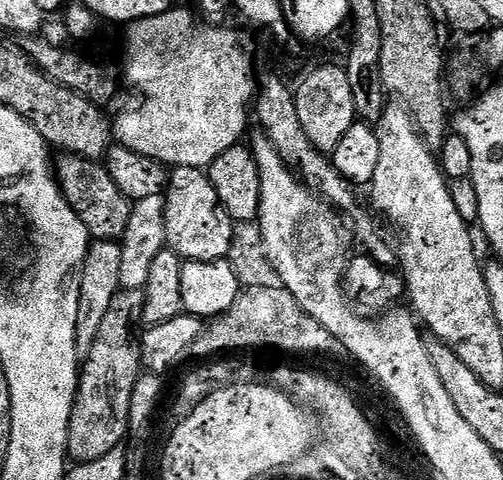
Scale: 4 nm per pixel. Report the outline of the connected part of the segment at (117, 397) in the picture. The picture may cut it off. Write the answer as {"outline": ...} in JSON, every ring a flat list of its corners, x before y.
{"outline":[[120,288,113,294,93,346,87,356,82,357,79,388,75,392,67,435,67,454,75,464,97,462,97,458,105,458,109,450,120,447,124,443,123,439,128,439,131,426,129,406,133,402,133,386,137,386,137,378,141,374,134,324,138,325,142,321,144,306,142,288]]}

